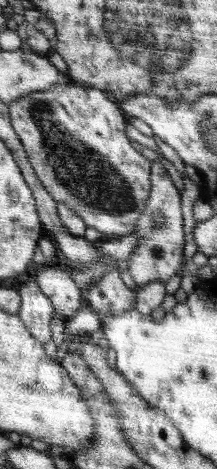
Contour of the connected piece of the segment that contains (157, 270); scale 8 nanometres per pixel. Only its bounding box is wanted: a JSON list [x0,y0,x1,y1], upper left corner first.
[126,162,186,288]

